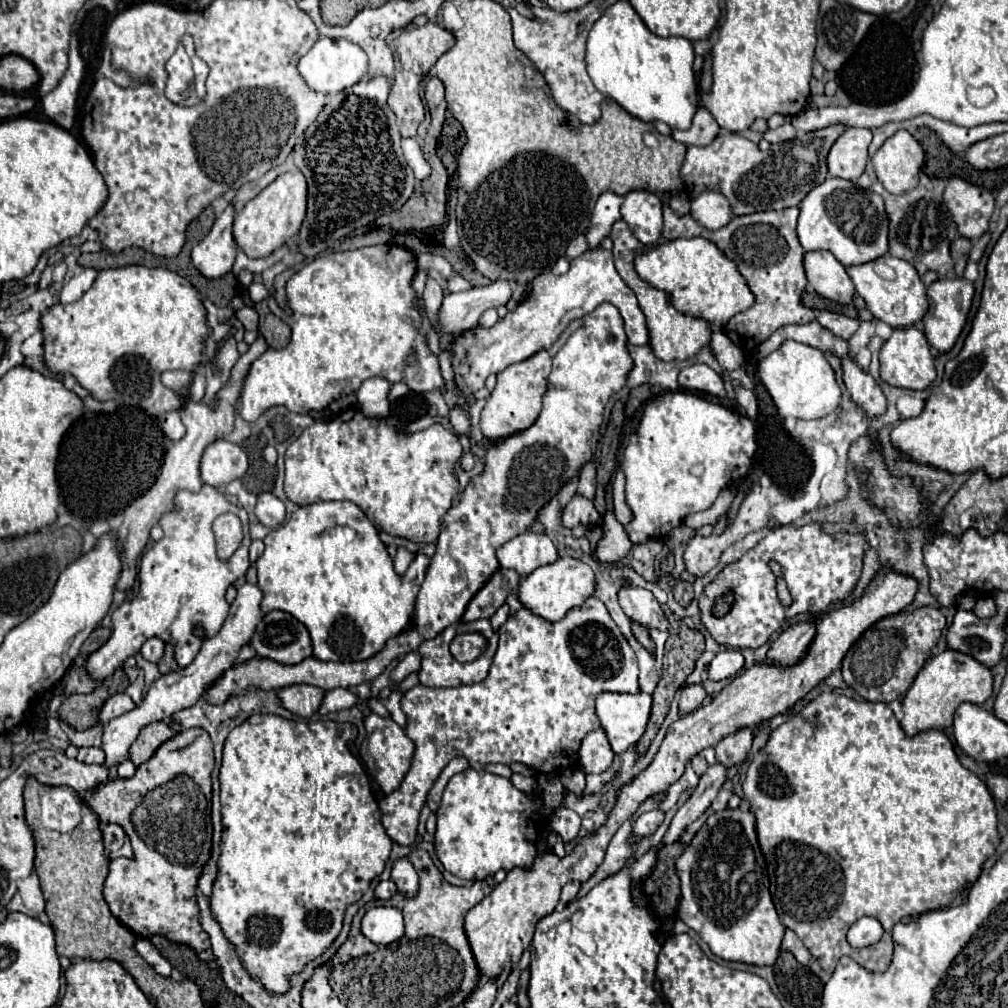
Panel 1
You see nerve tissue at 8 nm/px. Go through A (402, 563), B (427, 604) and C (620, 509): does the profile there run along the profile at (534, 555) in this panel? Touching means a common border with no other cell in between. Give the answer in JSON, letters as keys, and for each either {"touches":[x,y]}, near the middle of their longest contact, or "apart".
{"A":"apart","B":{"touches":[505,543]},"C":"apart"}

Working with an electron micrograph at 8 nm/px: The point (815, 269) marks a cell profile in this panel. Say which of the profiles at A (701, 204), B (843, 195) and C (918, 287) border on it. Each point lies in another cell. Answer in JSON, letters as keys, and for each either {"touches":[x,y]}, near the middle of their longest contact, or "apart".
{"A":"apart","B":{"touches":[831,253]},"C":{"touches":[851,280]}}

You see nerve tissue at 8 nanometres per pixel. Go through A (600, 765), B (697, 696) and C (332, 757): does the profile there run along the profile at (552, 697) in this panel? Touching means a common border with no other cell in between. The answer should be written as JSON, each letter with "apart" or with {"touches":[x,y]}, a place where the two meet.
{"A":{"touches":[581,744]},"B":"apart","C":{"touches":[381,822]}}

